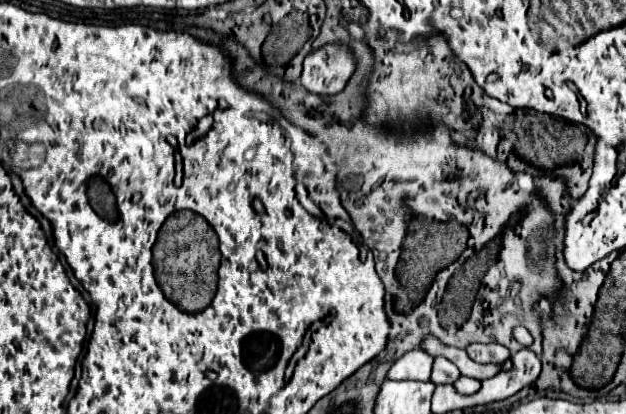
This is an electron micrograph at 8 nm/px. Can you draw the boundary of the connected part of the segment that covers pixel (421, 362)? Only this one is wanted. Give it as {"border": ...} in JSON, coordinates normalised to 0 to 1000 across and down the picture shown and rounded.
{"border":[[[653,848],[621,891],[621,915],[663,915],[663,920],[688,920],[688,882],[692,862],[679,848]]]}

